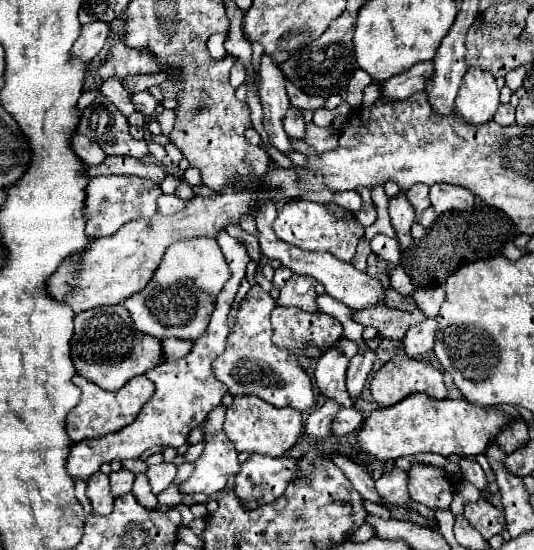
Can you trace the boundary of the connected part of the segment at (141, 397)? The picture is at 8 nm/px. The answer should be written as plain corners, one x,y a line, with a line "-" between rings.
74,376
74,384
80,386
82,398
80,398
78,406
72,408
66,418
66,430
68,430
68,436
72,438
72,442
82,442
88,438
102,438
110,432
122,430
124,426
128,426
130,422
134,422
138,418
146,400
150,400
156,390
154,384
146,376
134,376
118,392
106,392
82,376

